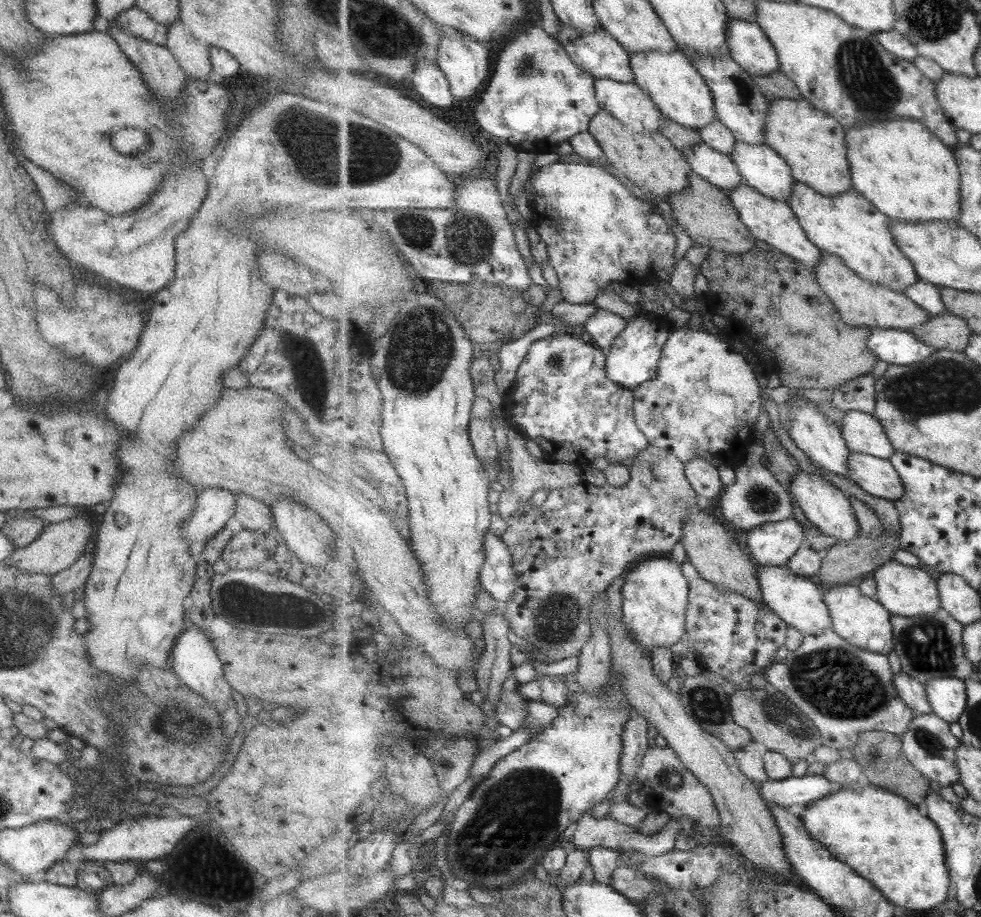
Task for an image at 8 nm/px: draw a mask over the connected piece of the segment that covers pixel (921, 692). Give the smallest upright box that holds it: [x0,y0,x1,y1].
[894,671,933,717]

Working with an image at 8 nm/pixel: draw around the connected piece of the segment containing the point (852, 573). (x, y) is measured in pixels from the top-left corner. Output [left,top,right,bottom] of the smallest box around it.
[819,532,901,588]

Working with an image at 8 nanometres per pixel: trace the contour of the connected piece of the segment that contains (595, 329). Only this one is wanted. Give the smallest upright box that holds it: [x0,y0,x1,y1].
[584,308,626,352]

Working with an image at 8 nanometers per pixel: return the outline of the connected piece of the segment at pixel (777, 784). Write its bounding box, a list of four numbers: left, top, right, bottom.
[759,775,841,817]

